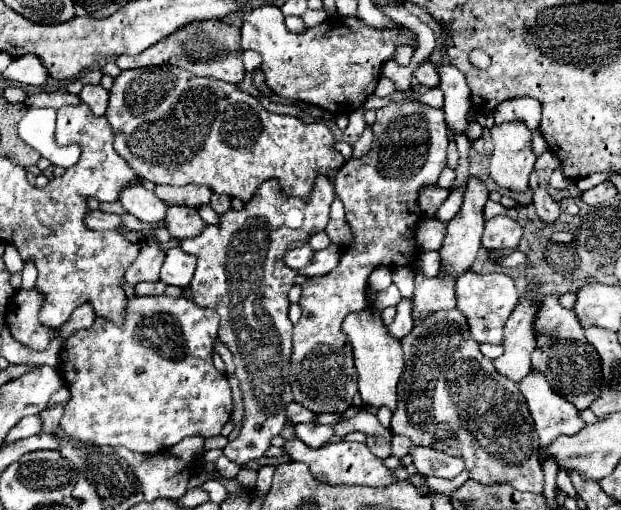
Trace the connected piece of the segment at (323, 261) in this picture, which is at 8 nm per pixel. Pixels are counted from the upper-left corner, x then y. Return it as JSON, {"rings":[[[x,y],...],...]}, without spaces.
{"rings":[[[330,245],[322,251],[316,251],[314,253],[314,259],[310,261],[310,265],[306,265],[302,271],[298,271],[300,275],[306,275],[306,277],[316,277],[316,275],[324,275],[328,271],[332,271],[338,261],[340,261],[340,253],[342,249],[338,245]]]}

